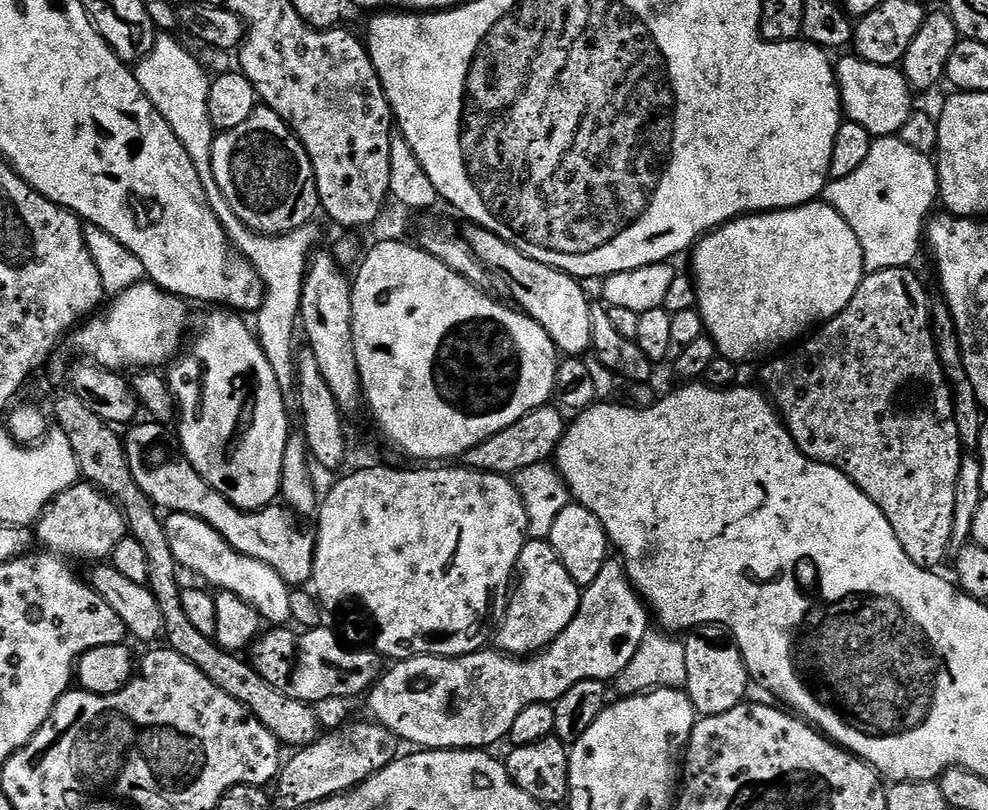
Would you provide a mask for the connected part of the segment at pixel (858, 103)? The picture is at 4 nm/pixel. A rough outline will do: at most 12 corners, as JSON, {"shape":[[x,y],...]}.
{"shape":[[855,54],[834,64],[842,112],[873,138],[914,111],[896,66]]}

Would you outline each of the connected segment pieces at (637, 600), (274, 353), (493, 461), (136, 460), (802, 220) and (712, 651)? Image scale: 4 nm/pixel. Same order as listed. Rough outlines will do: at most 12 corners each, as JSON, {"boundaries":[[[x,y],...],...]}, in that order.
{"boundaries":[[[619,559],[558,638],[397,660],[367,719],[488,750],[526,706],[615,681],[650,630]],[[172,34],[136,81],[186,146],[228,241],[262,278],[254,328],[285,401],[315,223],[264,236],[214,178],[210,72]],[[535,408],[466,450],[463,467],[512,478],[551,461],[565,413]],[[165,425],[123,437],[157,509],[202,519],[289,586],[311,581],[316,537],[287,507],[244,512]],[[823,202],[691,249],[719,355],[767,357],[846,310],[862,246]],[[692,634],[684,688],[700,716],[745,703],[735,643]]]}

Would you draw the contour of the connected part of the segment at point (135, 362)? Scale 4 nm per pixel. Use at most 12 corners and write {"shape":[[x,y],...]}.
{"shape":[[130,286],[71,333],[113,370],[163,369],[189,305]]}

